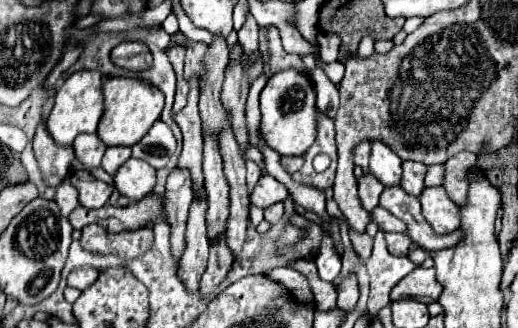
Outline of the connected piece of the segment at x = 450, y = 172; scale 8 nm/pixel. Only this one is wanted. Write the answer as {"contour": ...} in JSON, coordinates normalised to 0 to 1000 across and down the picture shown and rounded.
{"contour":[[[886,466],[859,497],[859,534],[855,534],[855,570],[863,595],[878,619],[898,619],[902,607],[902,558],[898,558],[898,521],[921,497],[917,466]]]}

